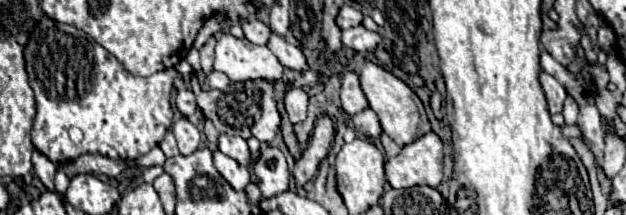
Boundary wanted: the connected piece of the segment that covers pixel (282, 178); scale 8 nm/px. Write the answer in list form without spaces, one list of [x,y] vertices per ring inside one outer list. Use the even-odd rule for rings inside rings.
[[[264,144],[260,158],[254,164],[254,176],[256,176],[256,184],[260,186],[262,198],[274,198],[286,192],[290,174],[284,154],[278,148]]]

